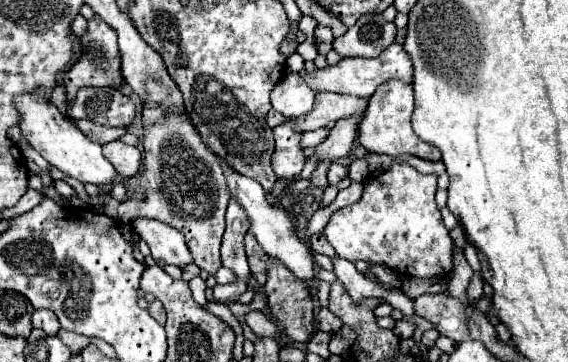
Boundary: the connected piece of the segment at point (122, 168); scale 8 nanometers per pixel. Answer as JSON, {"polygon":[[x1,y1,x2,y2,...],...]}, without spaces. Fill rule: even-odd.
{"polygon":[[115,140,115,142,109,142,103,146,103,156,111,162,115,172,121,174,123,178,133,178,135,174,139,174,141,152,135,146]]}

